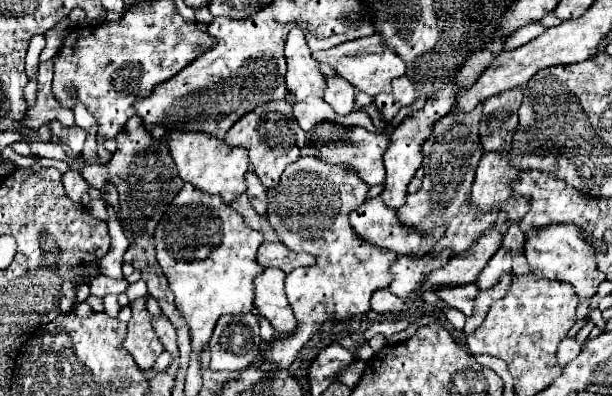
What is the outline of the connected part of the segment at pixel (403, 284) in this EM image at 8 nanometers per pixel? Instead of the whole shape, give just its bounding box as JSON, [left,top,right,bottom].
[389,250,453,298]

